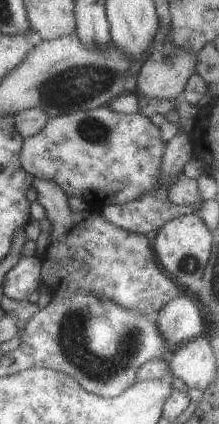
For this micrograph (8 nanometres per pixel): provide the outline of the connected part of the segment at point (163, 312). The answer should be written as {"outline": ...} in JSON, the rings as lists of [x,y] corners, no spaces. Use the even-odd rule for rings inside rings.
{"outline":[[[180,292],[157,311],[155,325],[165,343],[181,345],[182,341],[187,342],[187,339],[193,339],[202,333],[200,309],[197,309],[196,304],[186,293]]]}

